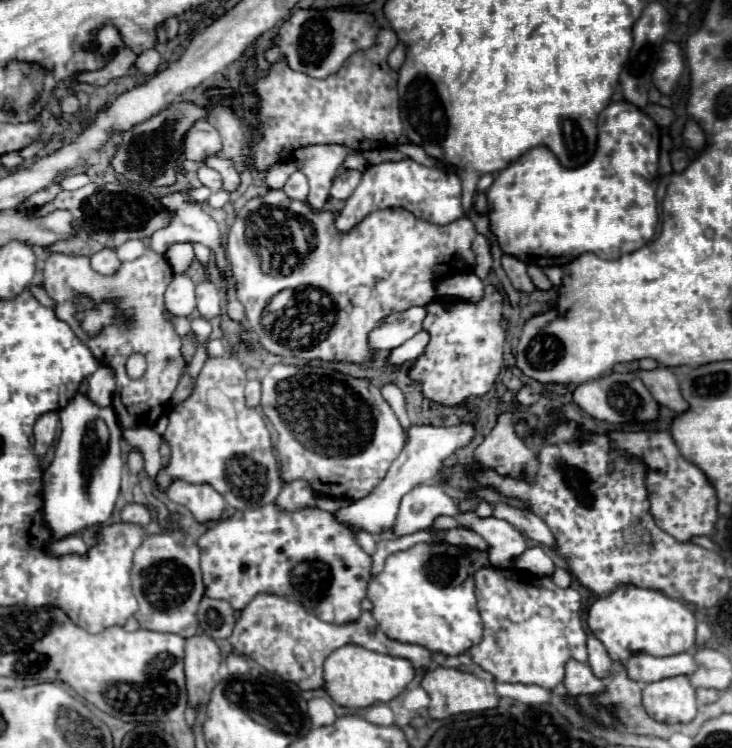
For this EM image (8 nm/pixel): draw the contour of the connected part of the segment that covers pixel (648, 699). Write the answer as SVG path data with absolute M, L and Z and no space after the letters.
M674 676L646 684L642 692L642 706L646 714L656 722L686 724L694 720L698 700L690 680L686 676Z

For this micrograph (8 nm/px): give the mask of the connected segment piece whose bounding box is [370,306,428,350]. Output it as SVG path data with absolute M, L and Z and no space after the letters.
M424 306L408 308L406 312L392 314L386 318L380 328L370 334L370 344L374 350L394 350L402 346L406 340L416 336L422 330L422 320L426 318L428 310Z

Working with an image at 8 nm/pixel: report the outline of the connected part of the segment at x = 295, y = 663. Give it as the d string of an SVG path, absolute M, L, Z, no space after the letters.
M260 594L256 596L240 614L240 620L236 622L236 628L232 636L228 638L230 644L238 654L244 654L258 662L262 668L268 672L278 674L280 678L298 684L302 690L314 690L322 688L322 664L324 658L344 646L344 644L364 644L364 648L396 656L396 658L406 658L414 666L428 666L432 660L432 650L418 646L418 644L402 644L392 638L388 638L376 624L374 616L370 612L362 612L360 620L346 624L346 626L334 626L318 620L314 614L306 612L304 606L296 600L272 596L272 594Z

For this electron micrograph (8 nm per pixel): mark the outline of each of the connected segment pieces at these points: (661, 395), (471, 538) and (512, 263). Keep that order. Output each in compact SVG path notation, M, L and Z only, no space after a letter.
M654 368L654 370L636 370L634 372L644 386L650 390L654 400L674 412L688 410L678 386L678 378L668 368Z
M454 528L454 530L448 530L446 532L446 542L448 544L454 544L454 546L468 546L468 548L474 548L474 550L488 550L488 542L484 542L484 538L480 538L478 534L470 532L470 530L464 530L464 528Z
M504 254L502 256L502 266L504 266L504 270L506 270L506 274L508 274L508 278L510 278L510 282L512 282L512 286L516 290L520 290L520 292L532 292L534 286L530 282L530 278L528 278L522 262L518 262L516 258Z

